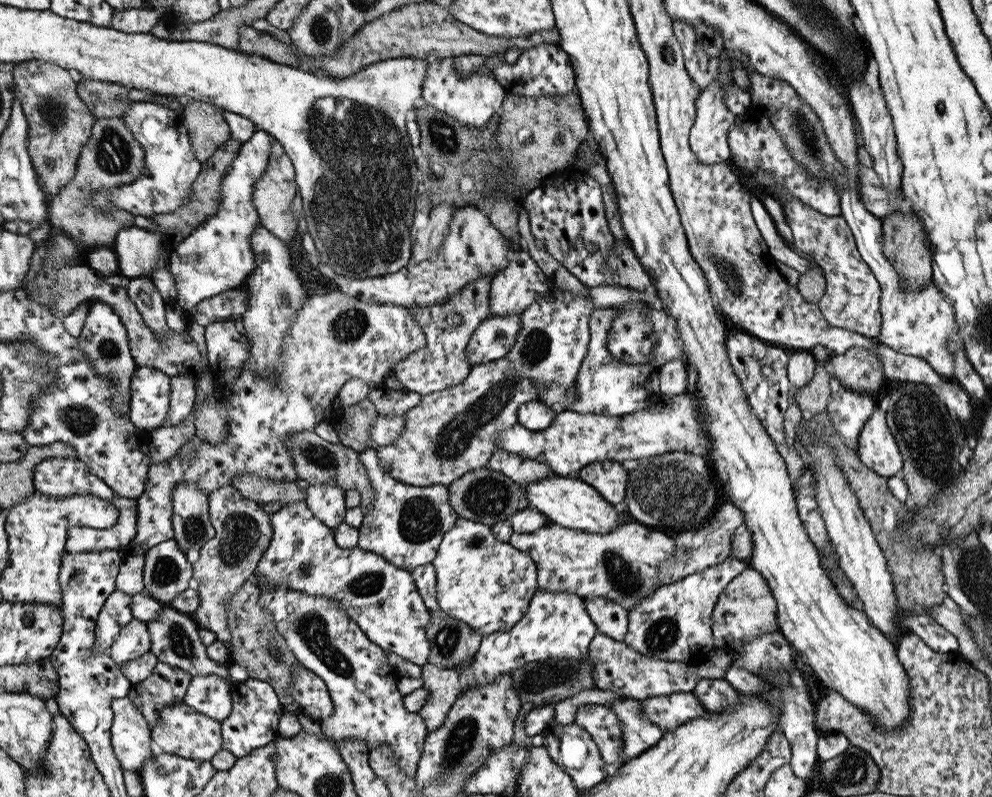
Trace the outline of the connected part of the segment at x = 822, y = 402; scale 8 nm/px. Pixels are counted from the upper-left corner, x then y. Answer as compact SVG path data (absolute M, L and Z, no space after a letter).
M823 368L815 370L811 382L797 390L797 404L807 416L815 414L827 414L827 406L831 402L831 388L829 388L831 376L823 372Z

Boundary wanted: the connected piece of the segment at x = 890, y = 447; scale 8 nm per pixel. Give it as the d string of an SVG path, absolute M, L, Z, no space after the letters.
M883 404L875 406L871 418L861 428L859 446L855 452L859 454L861 462L869 466L873 472L885 478L893 478L895 474L901 474L903 458L897 450L897 440L889 432L883 410Z

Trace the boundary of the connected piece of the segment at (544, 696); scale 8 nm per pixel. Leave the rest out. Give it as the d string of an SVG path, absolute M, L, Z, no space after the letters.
M585 654L583 658L547 658L541 662L531 662L527 666L521 666L519 670L509 672L515 678L515 686L521 694L523 702L531 702L533 708L543 708L543 706L551 706L559 700L565 698L577 698L577 694L581 694L583 690L593 690L597 688L595 684L595 664L591 662L589 654Z

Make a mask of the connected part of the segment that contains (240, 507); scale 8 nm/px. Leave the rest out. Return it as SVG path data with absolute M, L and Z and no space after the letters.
M231 484L223 486L221 490L213 490L209 494L209 504L211 504L209 506L211 508L211 522L217 532L215 532L215 538L211 538L209 542L205 542L205 546L201 546L199 560L193 562L193 588L197 588L201 594L201 606L191 614L191 618L199 624L199 628L211 630L213 634L217 634L217 640L223 640L225 644L229 644L231 630L229 630L229 620L227 620L227 602L233 594L237 594L237 590L241 586L245 586L245 582L249 582L253 578L253 574L257 574L257 566L273 542L275 530L271 524L271 516L261 510L261 504L245 498Z

